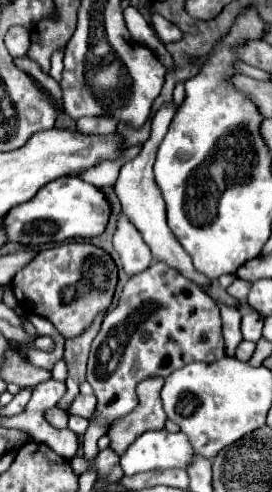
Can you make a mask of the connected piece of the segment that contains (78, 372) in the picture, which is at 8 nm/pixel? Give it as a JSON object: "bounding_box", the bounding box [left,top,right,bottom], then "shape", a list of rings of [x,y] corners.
{"bounding_box":[57,311,107,409],"shape":[[[101,311],[95,321],[77,337],[73,339],[65,339],[65,353],[63,353],[63,361],[67,363],[67,395],[57,403],[59,409],[65,409],[71,399],[79,393],[79,385],[85,381],[85,365],[87,365],[87,355],[89,355],[89,345],[95,339],[95,335],[99,333],[101,321],[105,317],[107,311]]]}

